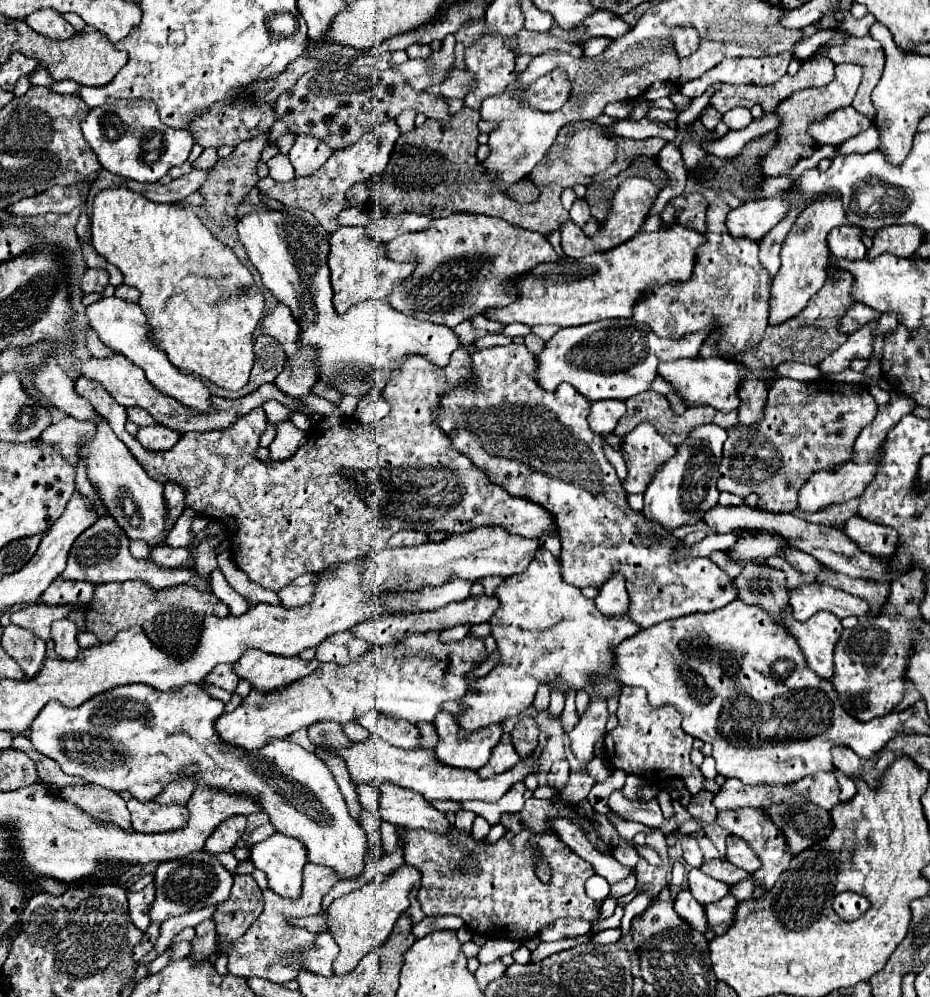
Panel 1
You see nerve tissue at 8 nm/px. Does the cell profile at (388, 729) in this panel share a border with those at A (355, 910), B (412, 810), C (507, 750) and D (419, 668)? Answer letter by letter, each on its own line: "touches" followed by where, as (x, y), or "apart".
A: apart
B: apart
C: apart
D: touches (386, 713)

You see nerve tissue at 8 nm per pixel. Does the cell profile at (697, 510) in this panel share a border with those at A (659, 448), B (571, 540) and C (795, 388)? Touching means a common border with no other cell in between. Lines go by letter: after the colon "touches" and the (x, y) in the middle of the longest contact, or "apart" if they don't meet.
A: touches (657, 469)
B: touches (655, 522)
C: touches (720, 463)

